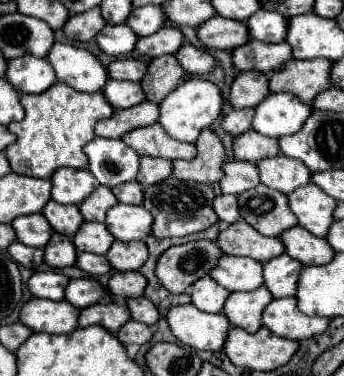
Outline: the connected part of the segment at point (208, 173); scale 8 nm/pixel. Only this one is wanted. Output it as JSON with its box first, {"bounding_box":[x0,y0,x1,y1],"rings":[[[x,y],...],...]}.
{"bounding_box":[172,128,224,184],"rings":[[[204,128],[196,140],[198,154],[194,160],[174,160],[172,162],[172,176],[178,180],[194,180],[194,182],[206,182],[214,184],[222,178],[222,158],[224,158],[224,148],[220,138]]]}

